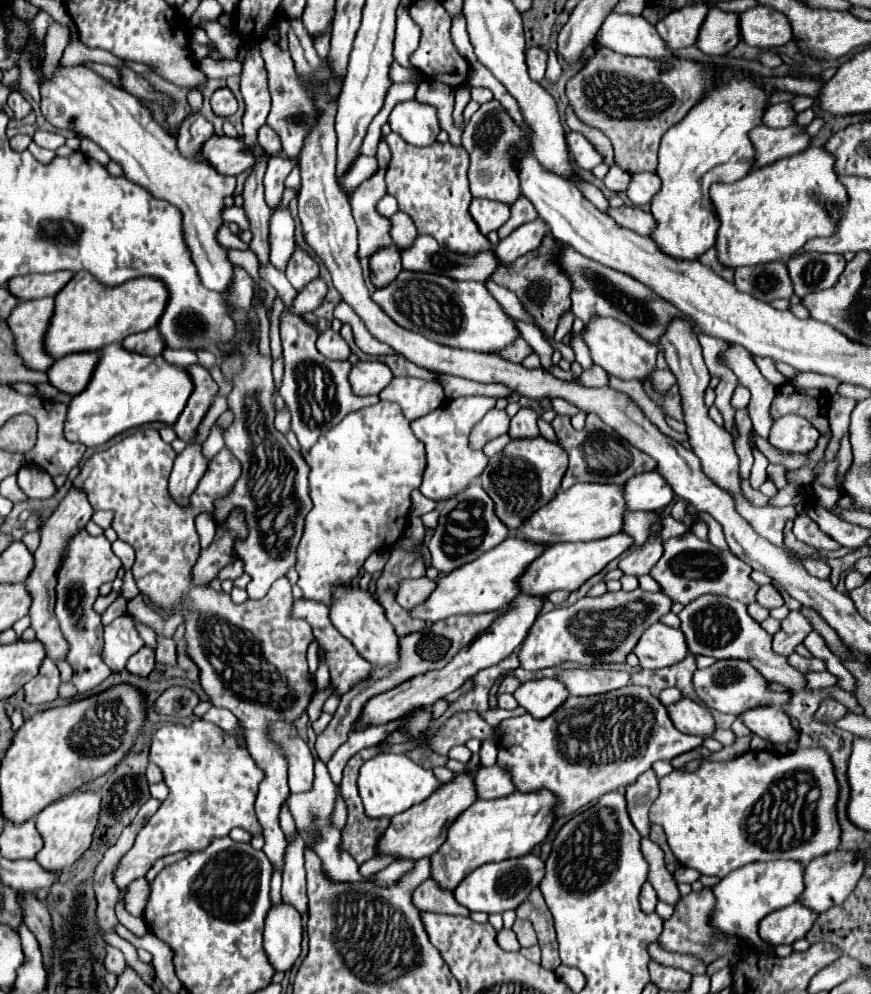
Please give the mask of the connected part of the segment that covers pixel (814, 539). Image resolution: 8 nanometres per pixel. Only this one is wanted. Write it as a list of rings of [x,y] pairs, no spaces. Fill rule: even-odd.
[[[799,514],[795,518],[793,534],[797,536],[799,542],[805,542],[807,546],[813,546],[817,550],[837,550],[837,548],[841,548],[833,538],[829,538],[827,534],[823,534],[819,530],[819,526],[807,514]]]

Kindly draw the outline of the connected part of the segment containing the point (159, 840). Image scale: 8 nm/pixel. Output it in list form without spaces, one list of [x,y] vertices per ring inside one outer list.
[[[193,720],[191,726],[163,726],[155,732],[149,762],[155,762],[165,776],[169,796],[153,818],[141,828],[135,846],[121,858],[113,872],[117,888],[125,888],[131,880],[145,876],[151,864],[173,852],[203,850],[211,838],[227,836],[233,828],[261,832],[261,824],[253,812],[257,786],[263,780],[261,770],[251,760],[247,748],[239,748],[237,740],[219,726]]]

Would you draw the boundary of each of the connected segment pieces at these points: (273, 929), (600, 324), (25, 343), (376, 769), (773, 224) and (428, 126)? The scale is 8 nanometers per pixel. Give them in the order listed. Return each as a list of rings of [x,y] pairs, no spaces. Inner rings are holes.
[[[287,902],[269,908],[265,918],[265,952],[275,970],[287,972],[301,954],[301,914]]]
[[[593,316],[591,322],[585,324],[583,342],[589,346],[593,364],[601,366],[607,374],[617,376],[621,380],[633,380],[633,378],[643,380],[655,370],[655,356],[659,348],[651,342],[645,342],[633,328],[617,322],[615,318]]]
[[[53,298],[19,302],[7,320],[7,326],[17,338],[19,354],[25,358],[27,366],[35,370],[47,370],[55,362],[49,354],[45,354],[45,330],[49,328],[53,306]]]
[[[385,752],[385,754],[377,754],[375,758],[367,760],[361,766],[357,786],[359,786],[363,810],[369,818],[381,818],[381,816],[393,818],[395,814],[401,814],[407,808],[411,808],[413,804],[419,804],[425,798],[429,798],[441,786],[441,782],[433,776],[431,770],[425,770],[407,756]]]
[[[807,148],[765,168],[755,168],[733,184],[713,184],[711,202],[721,222],[715,244],[717,260],[727,268],[785,260],[809,238],[833,234],[833,218],[825,212],[825,204],[843,204],[847,200],[845,186],[839,182],[833,164],[833,156],[823,148]]]
[[[417,100],[397,104],[389,114],[389,126],[413,146],[429,146],[439,134],[437,110]]]

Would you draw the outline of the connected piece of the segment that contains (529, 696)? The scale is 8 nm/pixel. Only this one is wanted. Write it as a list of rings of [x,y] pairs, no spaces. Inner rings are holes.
[[[543,678],[521,684],[513,696],[519,706],[523,706],[533,718],[541,720],[553,714],[553,710],[557,710],[557,706],[561,706],[561,702],[569,698],[569,690],[565,690],[559,680]]]

